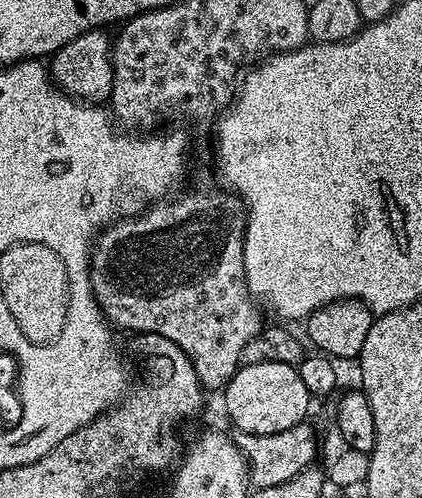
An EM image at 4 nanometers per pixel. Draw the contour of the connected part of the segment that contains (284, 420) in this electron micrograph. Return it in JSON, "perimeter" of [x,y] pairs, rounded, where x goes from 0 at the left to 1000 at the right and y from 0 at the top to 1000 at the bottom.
{"perimeter":[[[616,729],[573,733],[528,779],[533,825],[555,849],[555,859],[597,873],[671,869],[699,853],[725,847],[737,795],[718,757],[709,757],[704,737],[692,729]]]}

